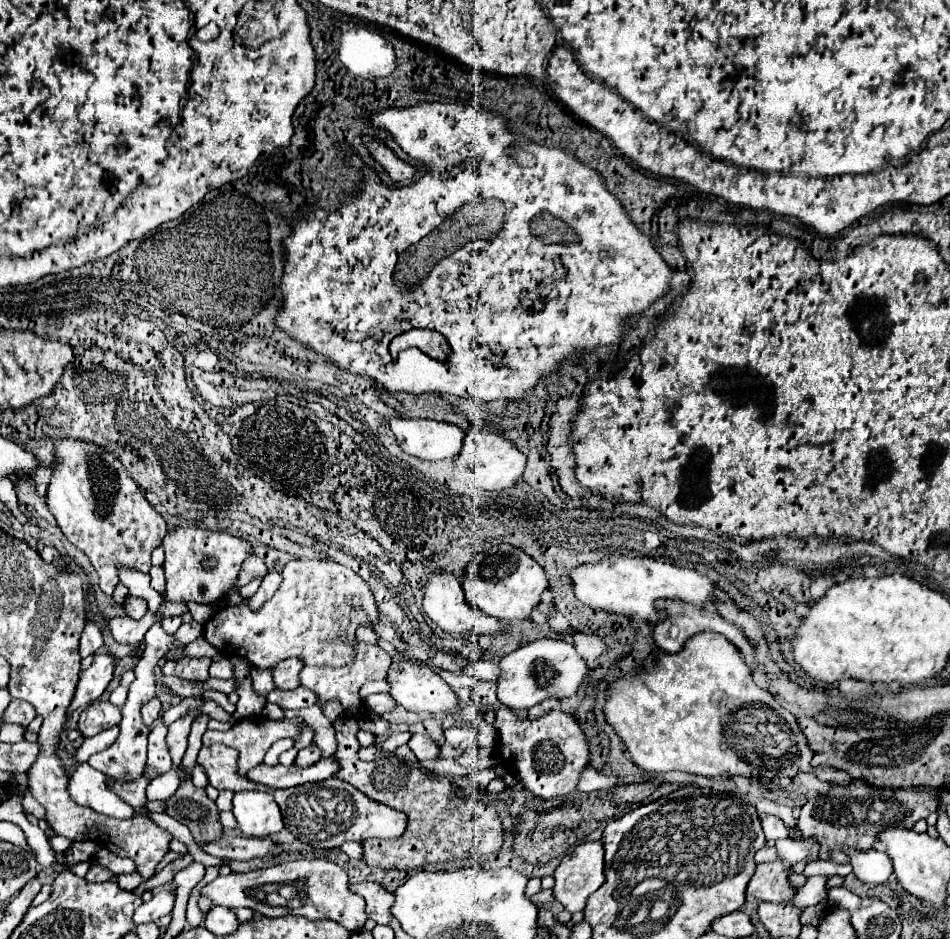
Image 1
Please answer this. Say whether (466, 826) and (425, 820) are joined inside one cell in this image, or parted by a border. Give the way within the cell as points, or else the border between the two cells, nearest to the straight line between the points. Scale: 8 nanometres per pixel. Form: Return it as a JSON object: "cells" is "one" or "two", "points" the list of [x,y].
{"cells":"one","points":[[449,817]]}

